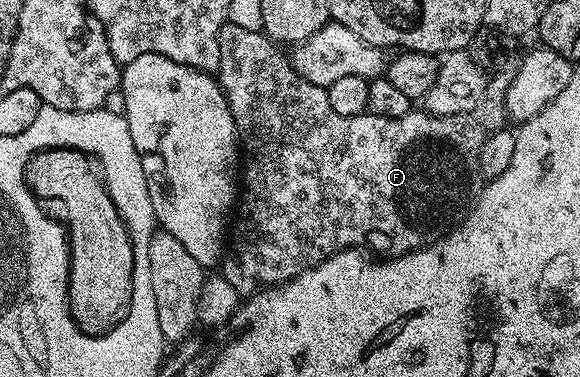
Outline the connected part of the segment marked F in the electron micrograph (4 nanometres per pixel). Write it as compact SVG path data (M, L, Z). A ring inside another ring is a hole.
M226 21L217 36L217 44L221 52L217 81L223 87L223 95L227 97L227 103L235 121L235 129L241 139L242 153L243 150L247 153L247 159L244 162L242 159L241 162L242 190L241 197L237 202L239 215L236 218L234 215L233 225L229 230L230 249L226 251L221 262L221 267L223 266L221 277L229 284L233 284L233 288L240 296L250 296L257 290L277 286L280 282L288 282L290 278L295 278L301 272L313 268L318 262L324 262L331 255L338 254L340 250L366 248L379 256L398 256L407 254L411 250L419 250L421 247L436 241L441 232L454 227L460 221L464 211L472 205L477 194L475 181L480 181L481 178L479 172L481 148L488 136L504 129L505 123L508 121L505 92L511 83L512 71L510 69L500 69L494 76L488 77L487 87L477 104L477 108L473 108L469 112L461 112L453 116L437 116L436 114L428 114L426 109L413 108L405 116L397 116L396 118L386 118L369 113L357 116L340 116L338 112L333 112L326 89L317 84L309 84L309 80L305 80L299 75L291 67L290 61L284 54L282 56L279 52L280 47L272 42L266 34L249 28L241 28L237 24Z

